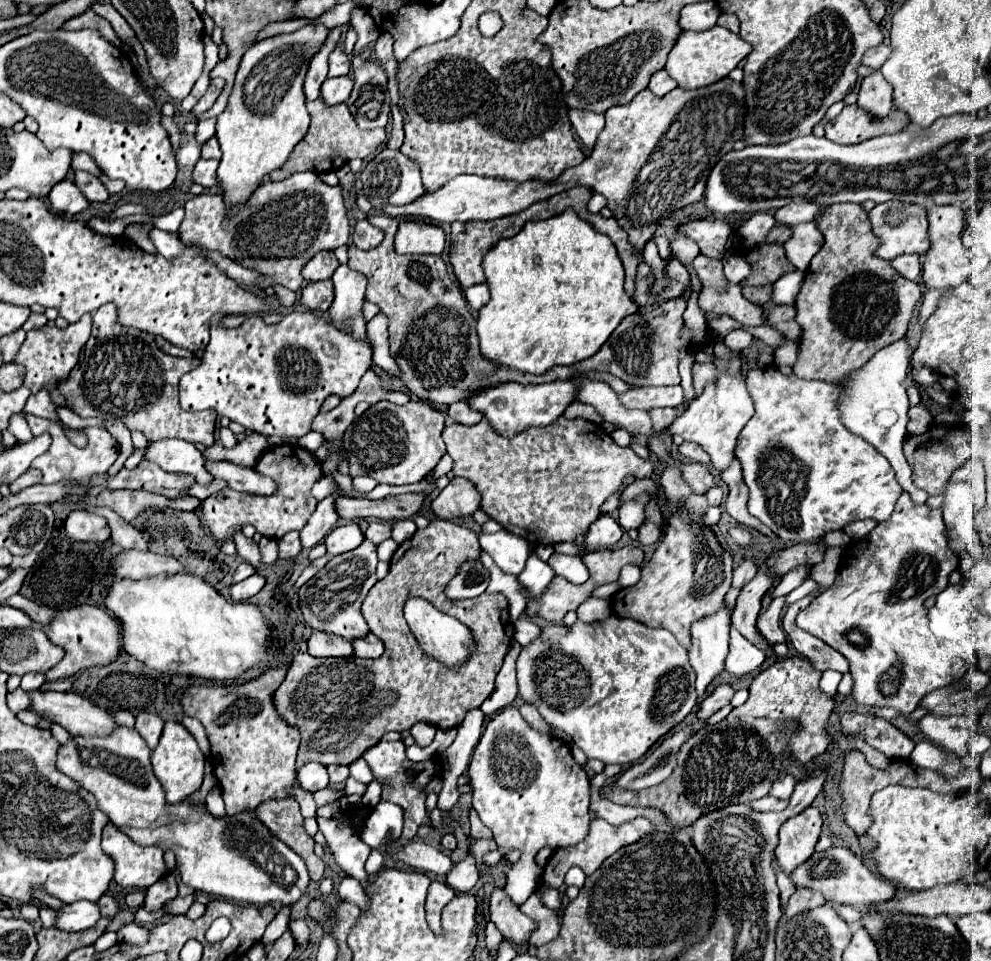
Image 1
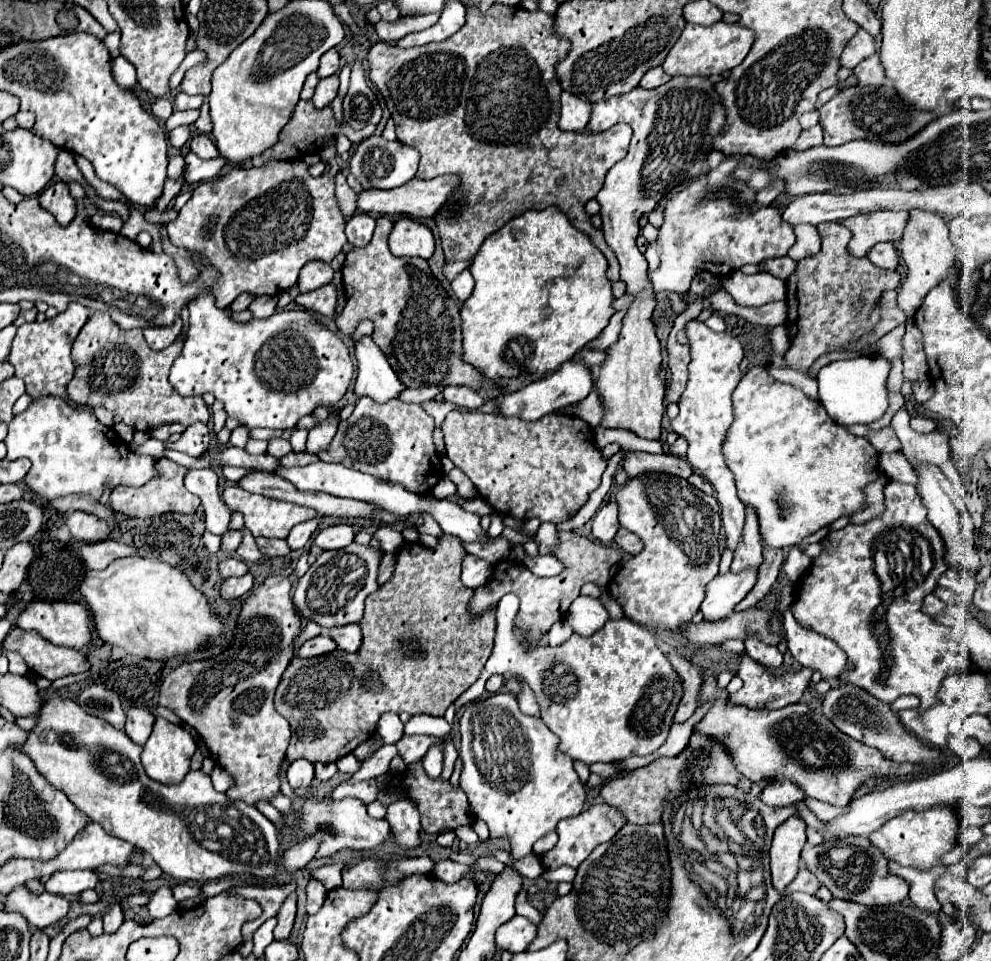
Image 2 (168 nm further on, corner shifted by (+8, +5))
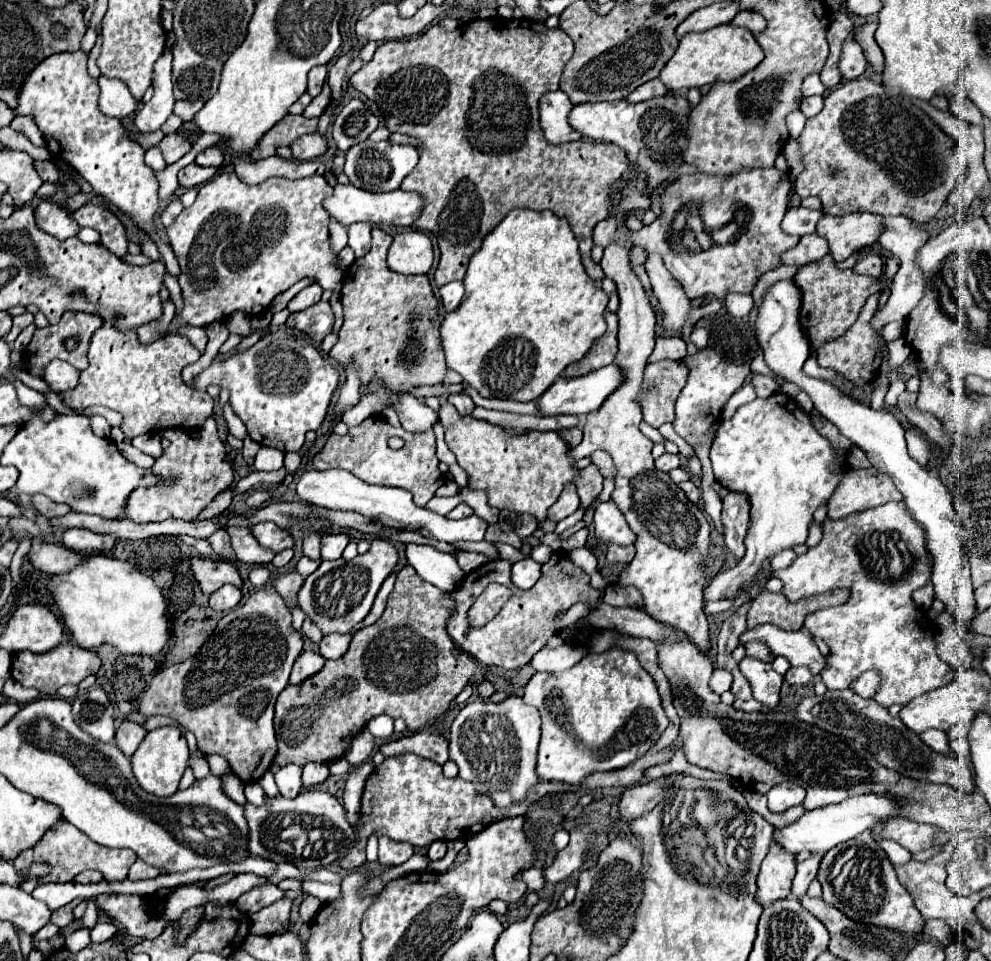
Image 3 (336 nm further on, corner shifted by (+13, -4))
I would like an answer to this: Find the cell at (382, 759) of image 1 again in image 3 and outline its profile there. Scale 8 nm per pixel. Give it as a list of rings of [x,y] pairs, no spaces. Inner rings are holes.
[[[378,836],[378,854],[378,862],[382,866],[398,866],[414,854],[414,848],[408,842],[396,842],[392,838]]]

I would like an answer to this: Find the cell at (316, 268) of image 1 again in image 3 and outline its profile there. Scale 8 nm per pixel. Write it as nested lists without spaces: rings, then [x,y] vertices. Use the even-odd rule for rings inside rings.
[[[312,284],[308,288],[304,288],[300,294],[296,294],[290,304],[288,304],[288,310],[290,312],[300,312],[300,310],[306,310],[310,306],[314,306],[316,302],[320,302],[322,298],[322,288],[318,284]]]

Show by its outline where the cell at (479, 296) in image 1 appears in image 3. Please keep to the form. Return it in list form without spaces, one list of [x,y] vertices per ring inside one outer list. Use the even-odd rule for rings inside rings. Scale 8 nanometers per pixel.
[[[450,282],[446,286],[440,288],[440,298],[442,298],[442,306],[444,310],[454,310],[458,308],[458,304],[462,302],[462,296],[464,296],[464,286],[462,282]]]

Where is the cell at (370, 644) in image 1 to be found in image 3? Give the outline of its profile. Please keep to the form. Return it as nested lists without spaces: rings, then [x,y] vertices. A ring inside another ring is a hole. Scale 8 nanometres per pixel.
[[[328,634],[322,636],[320,644],[318,644],[318,652],[328,660],[328,658],[340,658],[350,644],[350,634]]]

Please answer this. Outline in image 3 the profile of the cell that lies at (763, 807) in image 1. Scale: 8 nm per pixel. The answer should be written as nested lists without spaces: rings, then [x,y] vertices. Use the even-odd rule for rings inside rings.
[[[782,782],[766,794],[770,812],[784,812],[796,804],[802,804],[804,796],[806,796],[806,790],[792,782]]]

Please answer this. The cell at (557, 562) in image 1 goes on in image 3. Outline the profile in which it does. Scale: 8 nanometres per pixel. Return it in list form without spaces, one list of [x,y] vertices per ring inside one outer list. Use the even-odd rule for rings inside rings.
[[[526,558],[526,560],[520,560],[516,564],[512,564],[512,570],[510,570],[510,578],[512,578],[512,584],[520,590],[530,590],[534,586],[534,582],[540,578],[540,564],[534,562],[532,558]]]

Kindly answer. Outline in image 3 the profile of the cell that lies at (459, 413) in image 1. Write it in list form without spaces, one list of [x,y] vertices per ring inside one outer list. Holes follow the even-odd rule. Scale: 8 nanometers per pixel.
[[[466,392],[450,394],[450,396],[448,396],[448,402],[450,402],[450,404],[454,404],[454,406],[456,406],[456,410],[458,410],[462,416],[472,414],[472,410],[474,410],[474,402],[472,402],[472,398],[470,398]]]

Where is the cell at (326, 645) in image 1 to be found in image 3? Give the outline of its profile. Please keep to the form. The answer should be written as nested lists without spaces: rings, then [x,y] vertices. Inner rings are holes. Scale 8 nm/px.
[[[304,650],[298,656],[298,662],[294,662],[294,668],[292,668],[292,674],[290,674],[290,684],[302,684],[306,678],[314,676],[316,672],[320,672],[324,662],[326,660],[318,652]]]

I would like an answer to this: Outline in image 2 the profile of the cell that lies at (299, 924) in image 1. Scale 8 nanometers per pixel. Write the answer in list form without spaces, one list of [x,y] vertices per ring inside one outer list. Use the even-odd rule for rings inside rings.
[[[291,893],[285,903],[281,905],[279,913],[277,913],[277,927],[275,927],[275,939],[283,941],[283,939],[289,939],[291,935],[291,929],[293,929],[293,923],[295,923],[295,911],[297,911],[297,895]]]

